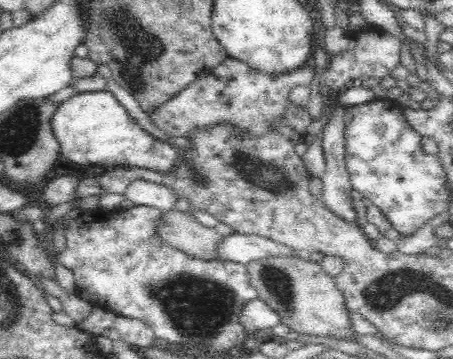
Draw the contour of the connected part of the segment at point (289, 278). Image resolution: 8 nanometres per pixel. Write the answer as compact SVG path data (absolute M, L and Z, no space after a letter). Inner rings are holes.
M292 252L283 254L281 258L250 261L246 272L249 284L258 293L258 299L277 314L279 323L303 335L331 337L345 343L359 341L344 293L337 287L336 281L325 273L320 262Z

